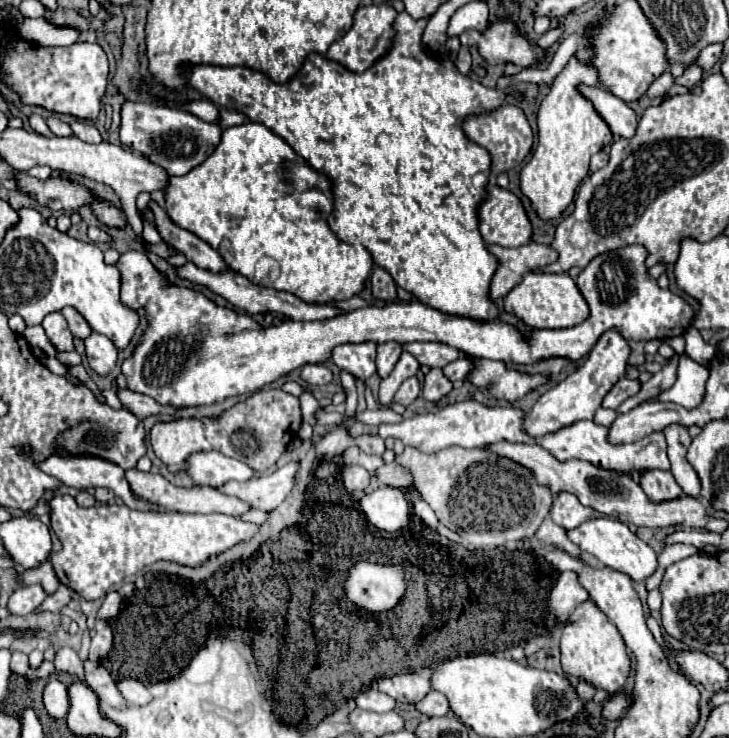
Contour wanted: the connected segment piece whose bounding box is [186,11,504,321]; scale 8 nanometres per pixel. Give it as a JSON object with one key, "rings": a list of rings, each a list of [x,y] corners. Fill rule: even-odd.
{"rings":[[[406,11],[400,13],[396,17],[396,21],[394,21],[396,39],[394,39],[394,45],[392,45],[390,53],[386,57],[382,57],[380,61],[376,61],[376,65],[370,67],[366,73],[350,73],[348,69],[342,69],[342,65],[338,65],[336,61],[324,59],[322,55],[314,53],[314,55],[310,55],[306,59],[306,63],[298,71],[298,75],[292,81],[288,81],[286,85],[272,83],[262,73],[246,69],[246,67],[196,65],[192,69],[186,69],[186,77],[188,77],[188,83],[192,85],[192,89],[206,95],[214,105],[240,109],[252,121],[262,121],[262,125],[266,125],[270,131],[280,135],[310,167],[314,167],[316,171],[330,177],[332,187],[334,187],[334,209],[332,209],[332,213],[328,213],[330,229],[346,243],[364,245],[370,251],[374,263],[384,267],[394,277],[398,287],[414,293],[424,305],[430,305],[430,307],[434,307],[434,309],[438,309],[442,313],[458,315],[458,317],[466,317],[466,319],[476,319],[476,321],[496,321],[500,317],[500,309],[496,307],[496,303],[488,295],[490,295],[490,281],[492,281],[492,277],[494,277],[500,263],[486,249],[486,243],[484,243],[484,239],[480,235],[480,229],[478,229],[478,209],[480,209],[482,201],[486,199],[486,185],[488,185],[488,177],[490,177],[492,159],[490,159],[490,153],[484,147],[476,145],[474,141],[470,141],[464,135],[462,123],[464,123],[464,119],[468,115],[482,115],[482,113],[496,111],[504,103],[504,93],[498,91],[498,89],[488,89],[482,83],[470,79],[468,75],[462,75],[458,71],[458,67],[454,63],[450,63],[450,61],[434,61],[434,59],[430,59],[422,49],[422,33],[424,33],[426,23],[428,23],[428,17],[412,19]]]}

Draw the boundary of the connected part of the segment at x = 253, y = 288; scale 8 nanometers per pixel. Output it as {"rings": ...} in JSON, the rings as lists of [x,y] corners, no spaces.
{"rings":[[[186,261],[186,265],[176,267],[176,273],[178,273],[178,277],[182,277],[182,279],[188,279],[188,281],[192,281],[192,283],[196,283],[196,285],[208,287],[212,293],[224,297],[228,303],[232,303],[234,307],[244,309],[246,313],[284,313],[284,315],[288,315],[290,319],[296,319],[296,321],[330,319],[330,317],[334,317],[334,315],[344,313],[344,311],[340,311],[338,307],[332,307],[332,305],[312,305],[312,303],[306,303],[306,301],[298,299],[298,297],[292,295],[292,293],[254,285],[248,277],[244,277],[242,273],[238,273],[238,271],[234,271],[234,269],[224,269],[224,271],[220,271],[220,273],[212,273],[212,271],[206,271],[206,269],[196,267],[192,261]]]}

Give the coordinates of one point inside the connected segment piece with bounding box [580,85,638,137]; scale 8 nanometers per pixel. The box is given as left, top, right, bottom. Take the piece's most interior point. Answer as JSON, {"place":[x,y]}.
{"place":[622,120]}

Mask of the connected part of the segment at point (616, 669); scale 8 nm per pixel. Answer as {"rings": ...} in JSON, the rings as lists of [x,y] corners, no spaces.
{"rings":[[[584,601],[582,605],[578,605],[576,611],[564,623],[560,637],[560,651],[564,673],[570,677],[590,681],[594,683],[594,687],[602,687],[614,693],[624,685],[624,679],[628,677],[630,657],[626,653],[622,635],[592,601]]]}

